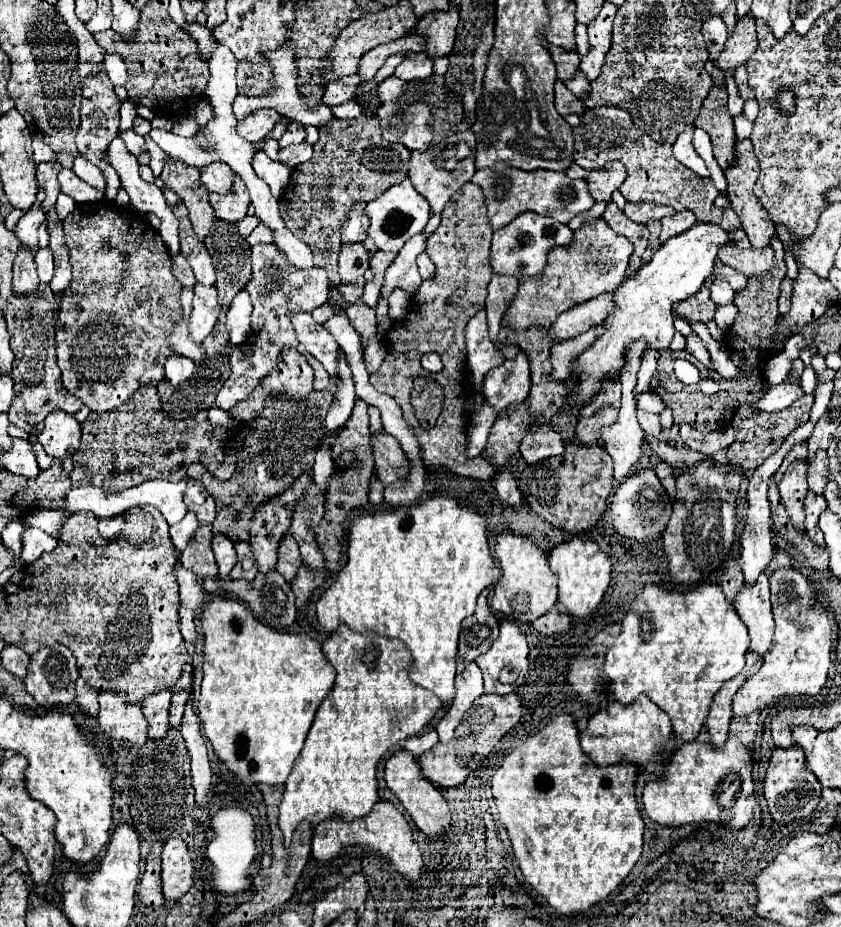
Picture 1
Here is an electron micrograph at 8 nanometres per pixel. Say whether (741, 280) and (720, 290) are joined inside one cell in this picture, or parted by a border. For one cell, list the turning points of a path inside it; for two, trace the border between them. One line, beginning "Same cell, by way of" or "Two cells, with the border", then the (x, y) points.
Two cells, with the border (717, 274), (723, 275), (724, 279), (727, 279), (727, 282), (731, 285), (731, 288), (733, 288), (733, 290), (736, 293)

